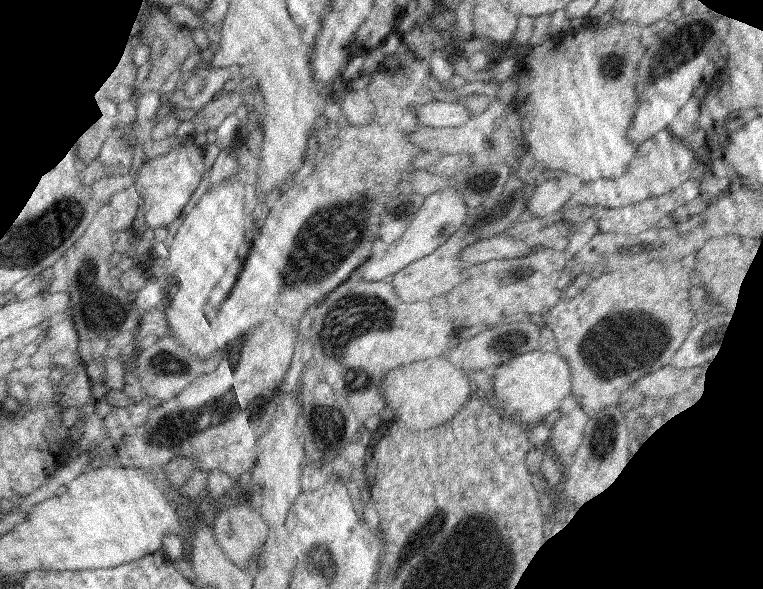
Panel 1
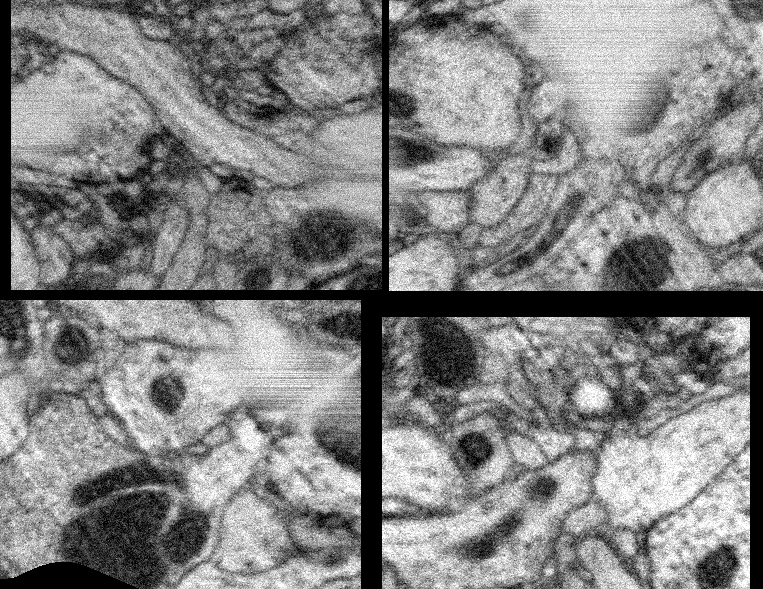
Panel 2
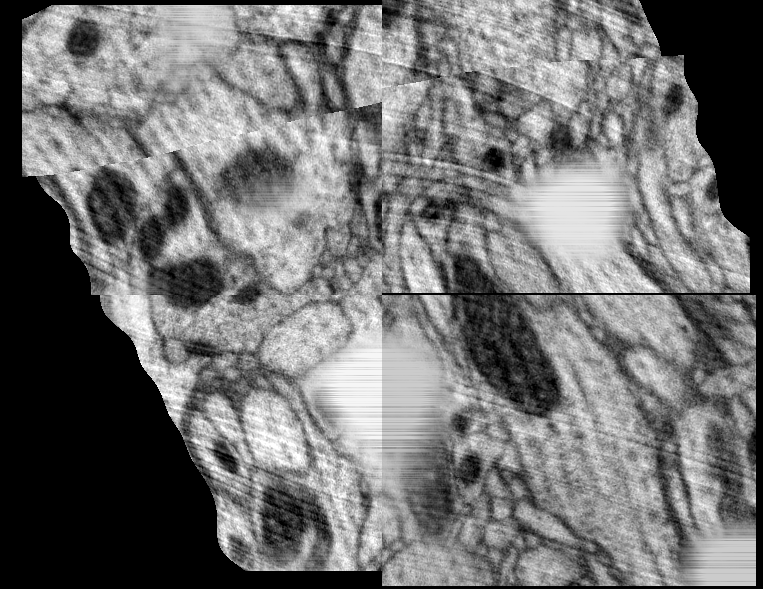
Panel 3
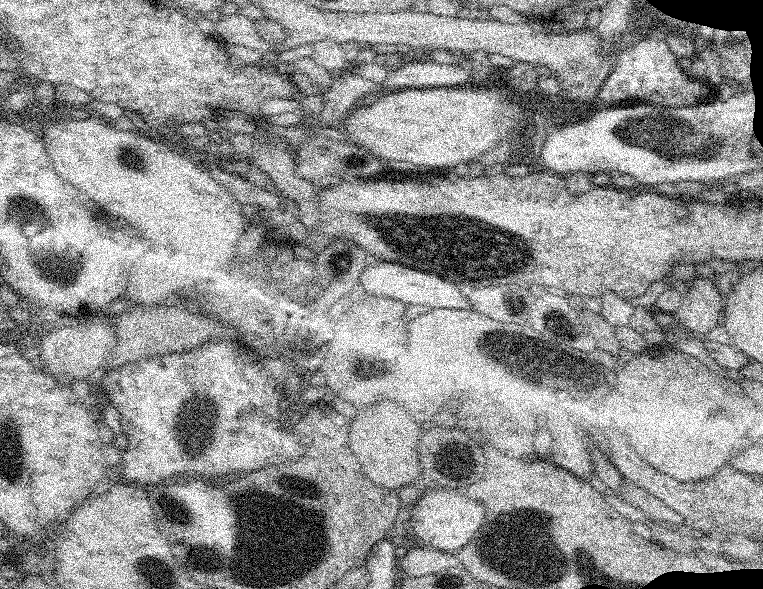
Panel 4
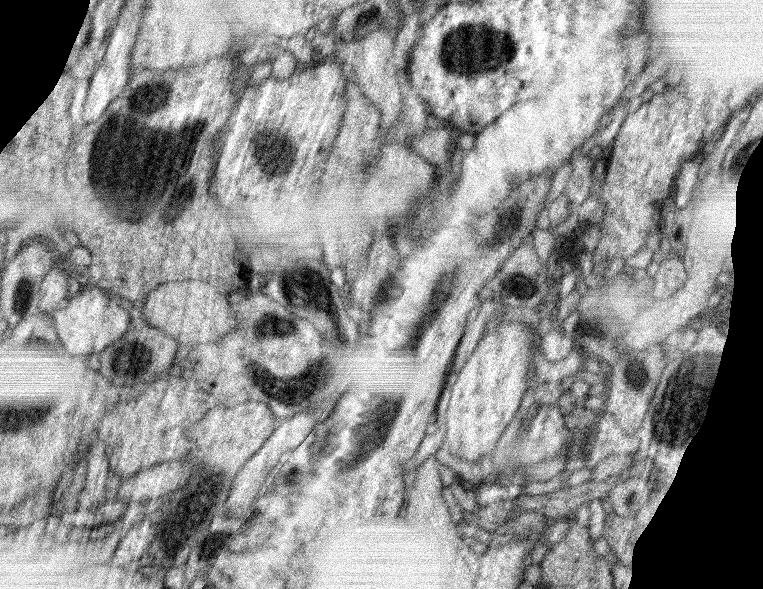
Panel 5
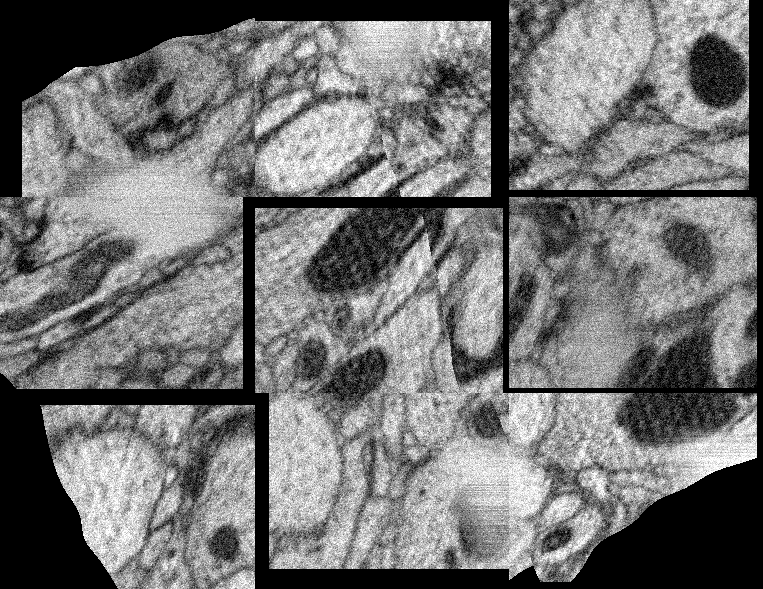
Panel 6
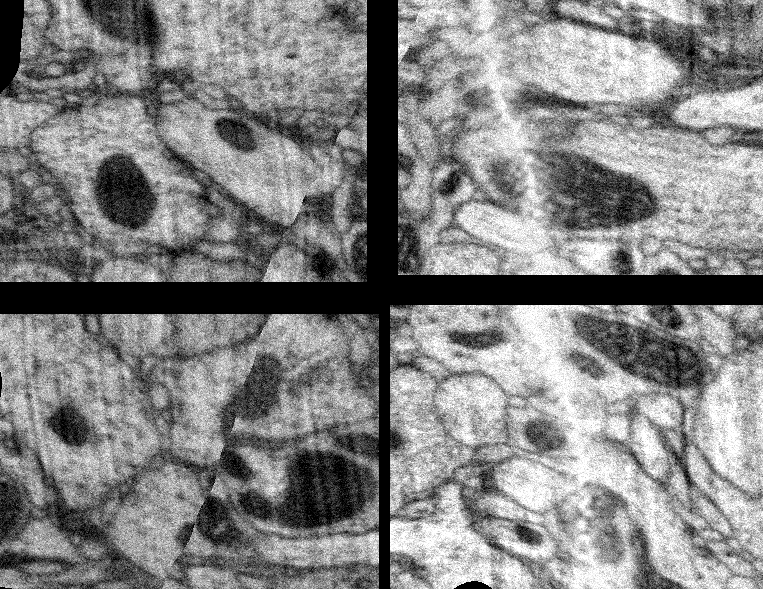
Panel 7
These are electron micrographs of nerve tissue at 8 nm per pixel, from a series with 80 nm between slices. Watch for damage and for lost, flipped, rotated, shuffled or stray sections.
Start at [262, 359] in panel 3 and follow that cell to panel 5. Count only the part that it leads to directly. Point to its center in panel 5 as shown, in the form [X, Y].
[183, 313]

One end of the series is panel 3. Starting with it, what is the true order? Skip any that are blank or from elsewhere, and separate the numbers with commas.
3, 7, 4, 6, 5, 1, 2

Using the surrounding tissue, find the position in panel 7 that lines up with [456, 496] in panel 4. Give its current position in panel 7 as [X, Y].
[539, 464]

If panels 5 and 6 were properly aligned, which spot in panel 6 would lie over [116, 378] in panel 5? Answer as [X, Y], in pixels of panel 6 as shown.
[476, 434]

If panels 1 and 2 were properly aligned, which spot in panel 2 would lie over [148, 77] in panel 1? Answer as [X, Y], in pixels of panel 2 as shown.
[244, 1]

